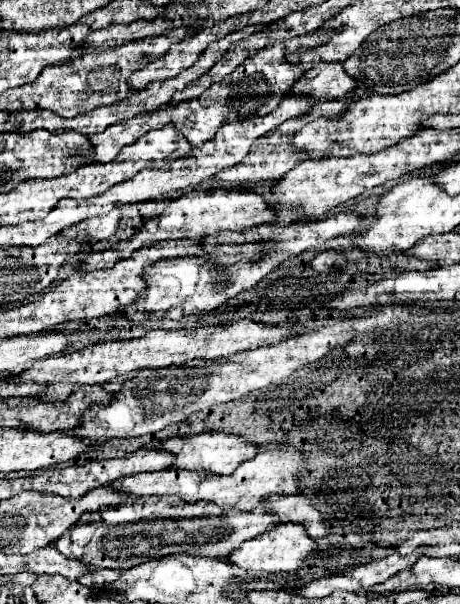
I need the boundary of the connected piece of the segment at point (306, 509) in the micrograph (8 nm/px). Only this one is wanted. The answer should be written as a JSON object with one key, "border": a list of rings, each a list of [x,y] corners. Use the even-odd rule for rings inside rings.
{"border":[[[295,493],[295,495],[273,495],[269,501],[263,505],[265,509],[269,507],[273,513],[279,515],[281,521],[291,521],[291,523],[301,523],[305,525],[307,533],[315,539],[329,535],[327,523],[321,517],[321,513],[315,509],[311,503],[309,495]]]}

